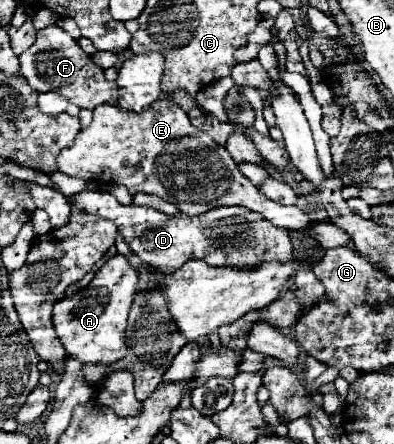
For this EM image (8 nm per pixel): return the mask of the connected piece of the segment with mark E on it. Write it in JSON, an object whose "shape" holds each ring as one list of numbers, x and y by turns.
{"shape":[[160,98,140,114,110,104,98,106,92,124,78,132,74,144,62,150,56,162,58,170,68,176,102,182,106,186,124,184,130,194,156,194,174,202,178,210,188,216,200,216,216,206,244,206,262,214,278,228,310,232,324,250,338,246,356,250,352,238,332,222,318,222,310,216,310,210,302,206,282,206,260,194,260,190,232,162,228,150,216,144,206,132,192,126,188,114,180,106,174,106,170,98]]}

